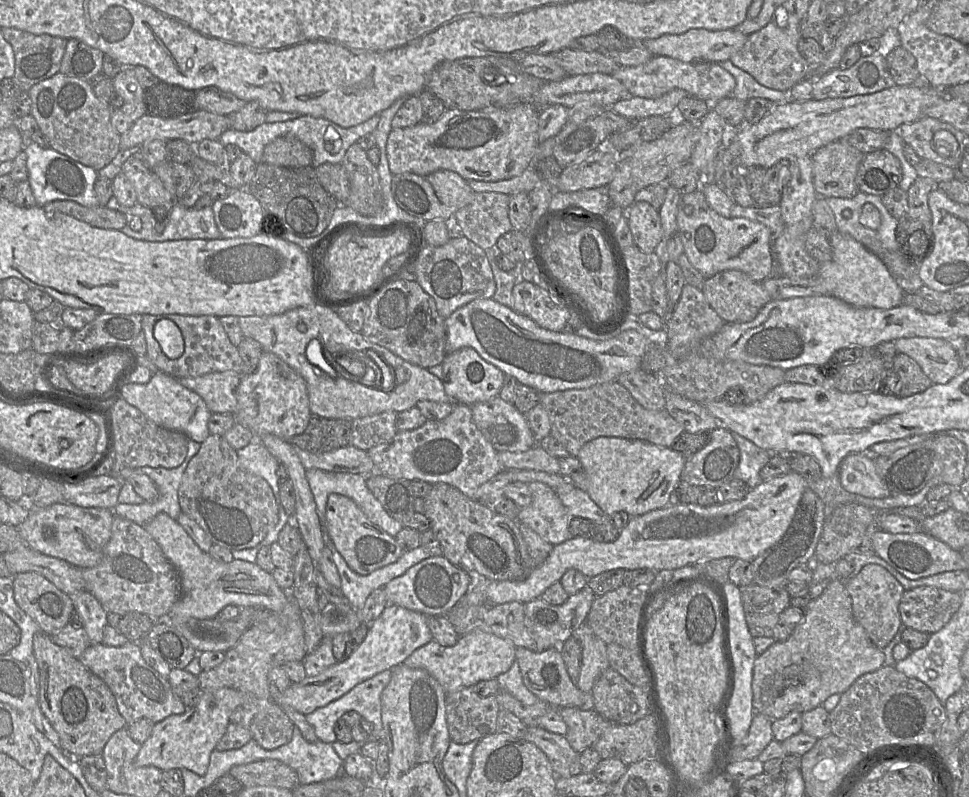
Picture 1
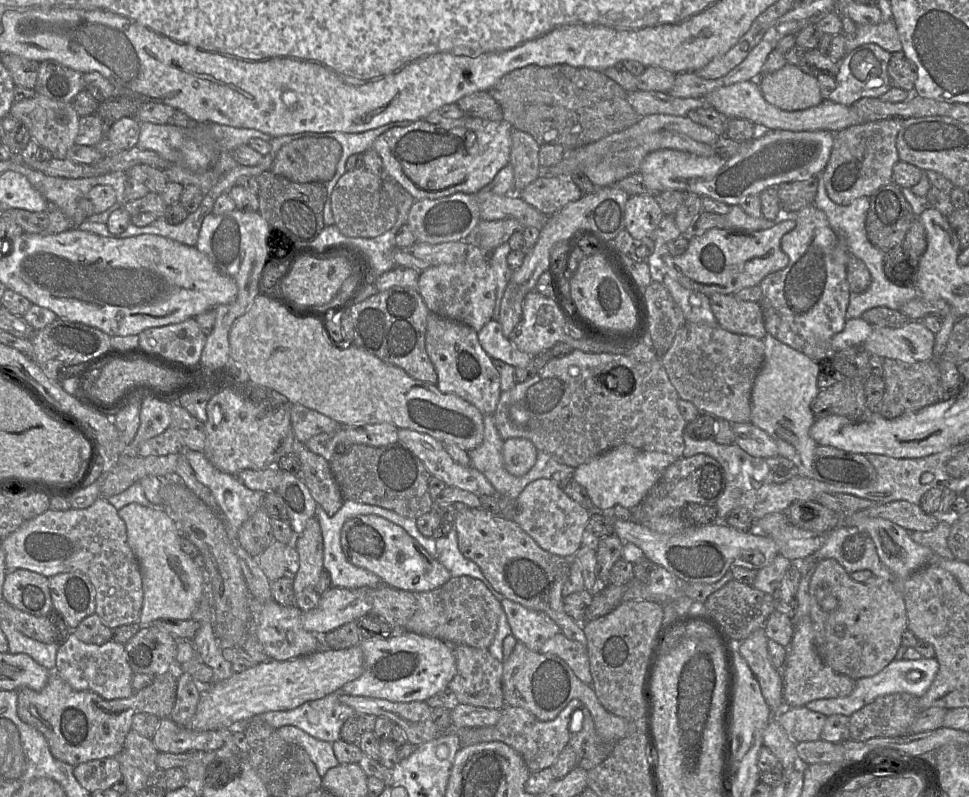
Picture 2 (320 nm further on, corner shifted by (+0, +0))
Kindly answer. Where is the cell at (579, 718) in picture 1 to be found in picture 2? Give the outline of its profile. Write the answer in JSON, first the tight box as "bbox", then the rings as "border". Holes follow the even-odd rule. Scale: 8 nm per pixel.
{"bbox":[456,700,583,772],"border":[[[571,700],[554,720],[540,721],[533,714],[520,707],[505,705],[501,708],[501,718],[493,726],[456,729],[461,739],[461,747],[480,742],[500,741],[513,748],[525,761],[530,772],[537,772],[551,767],[561,751],[568,745],[571,733],[569,724],[575,710],[581,710],[583,703]]]}

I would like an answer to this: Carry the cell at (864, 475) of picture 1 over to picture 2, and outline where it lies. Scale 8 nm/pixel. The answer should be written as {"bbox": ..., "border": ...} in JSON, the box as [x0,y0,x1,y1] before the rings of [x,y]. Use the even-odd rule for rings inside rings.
{"bbox":[732,422,778,459],"border":[[[751,422],[732,423],[735,441],[750,456],[768,459],[778,456],[775,441],[762,429]]]}

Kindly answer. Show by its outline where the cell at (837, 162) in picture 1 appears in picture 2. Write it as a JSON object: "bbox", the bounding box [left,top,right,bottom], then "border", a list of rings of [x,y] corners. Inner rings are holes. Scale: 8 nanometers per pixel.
{"bbox":[823,119,904,205],"border":[[[904,119],[865,122],[834,134],[833,147],[823,178],[829,198],[838,205],[849,205],[860,197],[869,197],[877,189],[893,182],[893,167],[899,161],[896,140]]]}

